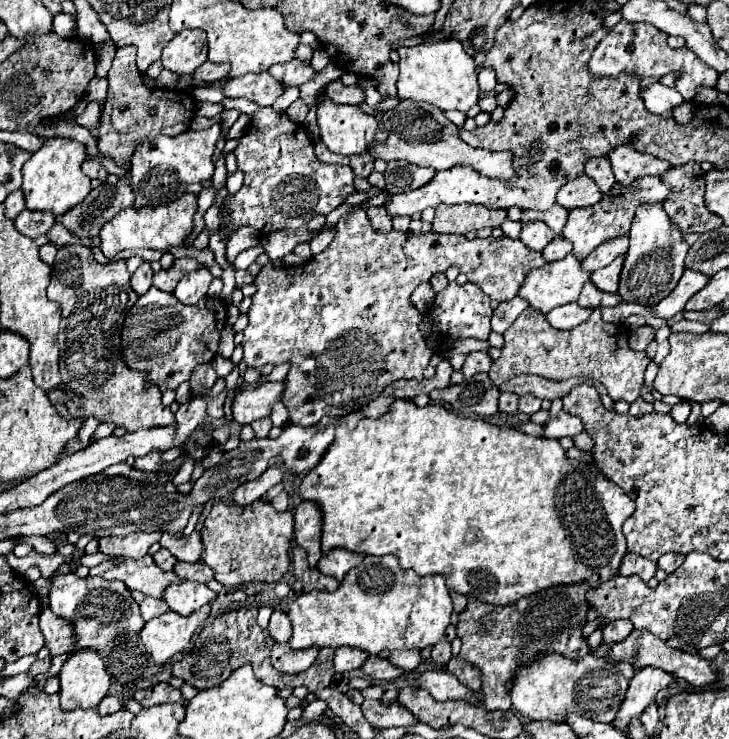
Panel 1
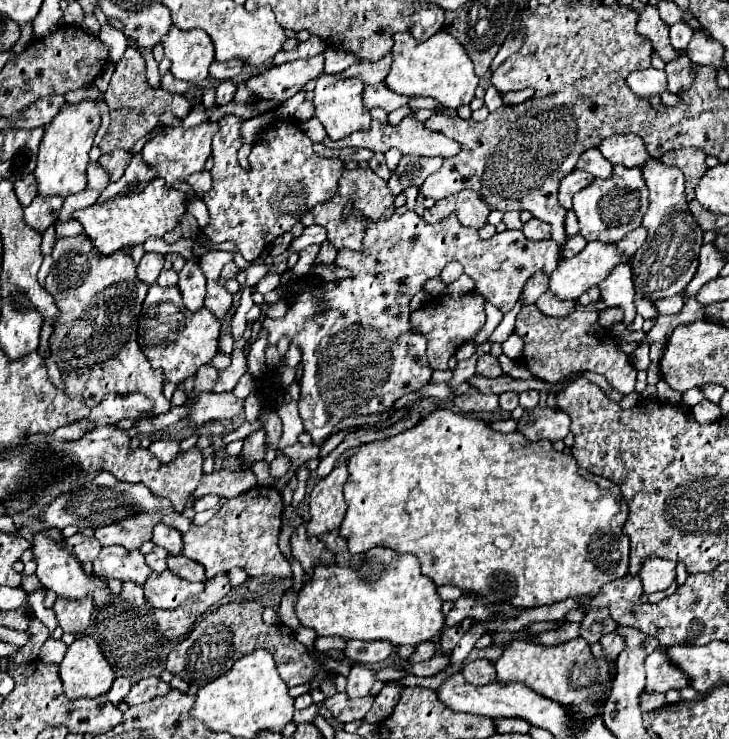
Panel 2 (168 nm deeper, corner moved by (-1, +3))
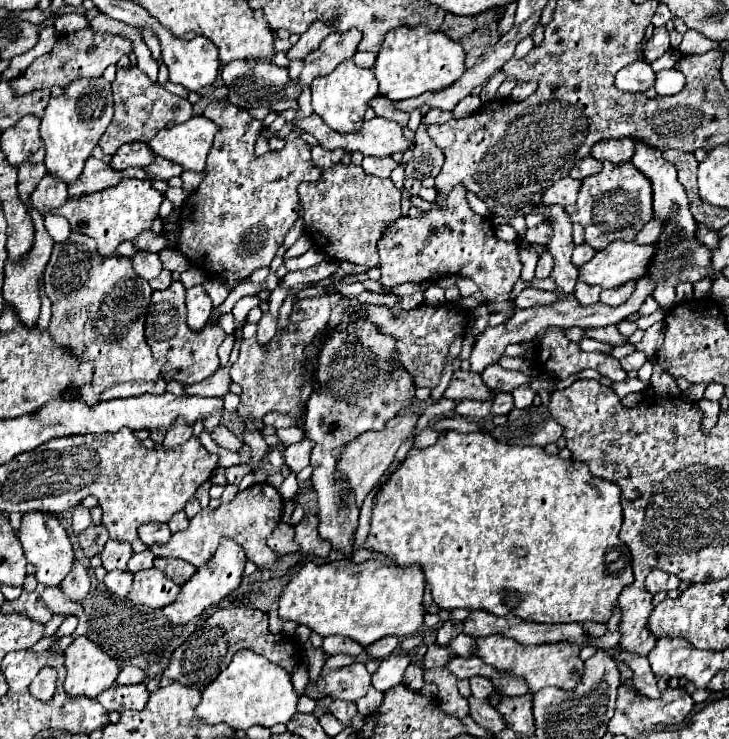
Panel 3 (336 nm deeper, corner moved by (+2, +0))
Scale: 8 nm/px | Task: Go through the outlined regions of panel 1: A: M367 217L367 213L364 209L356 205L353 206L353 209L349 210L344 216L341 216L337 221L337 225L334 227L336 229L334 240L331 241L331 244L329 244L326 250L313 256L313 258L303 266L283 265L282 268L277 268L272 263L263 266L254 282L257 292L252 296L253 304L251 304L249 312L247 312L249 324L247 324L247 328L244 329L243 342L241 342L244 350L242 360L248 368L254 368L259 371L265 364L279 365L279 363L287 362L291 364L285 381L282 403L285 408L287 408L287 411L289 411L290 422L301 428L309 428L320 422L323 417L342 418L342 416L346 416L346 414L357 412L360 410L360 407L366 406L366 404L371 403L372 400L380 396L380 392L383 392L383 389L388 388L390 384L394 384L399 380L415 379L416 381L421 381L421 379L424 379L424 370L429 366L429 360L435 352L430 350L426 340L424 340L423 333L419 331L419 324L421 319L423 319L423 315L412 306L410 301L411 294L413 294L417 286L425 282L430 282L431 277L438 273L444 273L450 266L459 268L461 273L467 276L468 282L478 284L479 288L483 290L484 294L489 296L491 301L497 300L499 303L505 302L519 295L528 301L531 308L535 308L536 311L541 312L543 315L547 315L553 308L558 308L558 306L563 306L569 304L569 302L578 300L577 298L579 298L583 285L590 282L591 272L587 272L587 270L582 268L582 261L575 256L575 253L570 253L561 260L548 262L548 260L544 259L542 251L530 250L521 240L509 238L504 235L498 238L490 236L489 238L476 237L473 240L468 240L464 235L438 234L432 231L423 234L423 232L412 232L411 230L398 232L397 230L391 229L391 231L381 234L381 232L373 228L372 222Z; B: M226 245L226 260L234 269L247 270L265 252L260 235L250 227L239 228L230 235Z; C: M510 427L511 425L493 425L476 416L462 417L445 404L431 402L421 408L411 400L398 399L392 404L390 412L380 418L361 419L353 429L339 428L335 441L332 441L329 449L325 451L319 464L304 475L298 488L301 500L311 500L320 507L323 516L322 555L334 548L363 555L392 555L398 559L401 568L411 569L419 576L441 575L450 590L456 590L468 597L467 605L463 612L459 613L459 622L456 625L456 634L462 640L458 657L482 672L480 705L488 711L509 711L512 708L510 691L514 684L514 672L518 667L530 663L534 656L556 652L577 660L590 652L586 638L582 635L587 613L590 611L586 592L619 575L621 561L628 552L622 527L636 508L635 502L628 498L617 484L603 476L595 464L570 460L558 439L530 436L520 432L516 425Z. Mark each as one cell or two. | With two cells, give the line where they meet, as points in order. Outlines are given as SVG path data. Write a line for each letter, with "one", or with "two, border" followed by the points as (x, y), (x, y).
A: two, border (548, 262), (532, 269), (526, 275), (518, 289), (518, 294)
B: two, border (259, 243), (247, 247), (230, 265)
C: two, border (590, 588), (583, 581), (553, 585), (504, 605), (486, 603), (473, 595), (468, 597)

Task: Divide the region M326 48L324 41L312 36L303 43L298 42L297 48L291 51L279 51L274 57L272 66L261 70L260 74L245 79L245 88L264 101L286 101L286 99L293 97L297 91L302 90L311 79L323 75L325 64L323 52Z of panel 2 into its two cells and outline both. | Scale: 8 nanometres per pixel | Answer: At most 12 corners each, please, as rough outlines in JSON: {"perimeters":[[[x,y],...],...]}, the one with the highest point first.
{"perimeters":[[[312,36],[291,51],[279,51],[273,64],[310,59],[326,48]],[[323,53],[245,79],[264,101],[286,101],[323,75]]]}

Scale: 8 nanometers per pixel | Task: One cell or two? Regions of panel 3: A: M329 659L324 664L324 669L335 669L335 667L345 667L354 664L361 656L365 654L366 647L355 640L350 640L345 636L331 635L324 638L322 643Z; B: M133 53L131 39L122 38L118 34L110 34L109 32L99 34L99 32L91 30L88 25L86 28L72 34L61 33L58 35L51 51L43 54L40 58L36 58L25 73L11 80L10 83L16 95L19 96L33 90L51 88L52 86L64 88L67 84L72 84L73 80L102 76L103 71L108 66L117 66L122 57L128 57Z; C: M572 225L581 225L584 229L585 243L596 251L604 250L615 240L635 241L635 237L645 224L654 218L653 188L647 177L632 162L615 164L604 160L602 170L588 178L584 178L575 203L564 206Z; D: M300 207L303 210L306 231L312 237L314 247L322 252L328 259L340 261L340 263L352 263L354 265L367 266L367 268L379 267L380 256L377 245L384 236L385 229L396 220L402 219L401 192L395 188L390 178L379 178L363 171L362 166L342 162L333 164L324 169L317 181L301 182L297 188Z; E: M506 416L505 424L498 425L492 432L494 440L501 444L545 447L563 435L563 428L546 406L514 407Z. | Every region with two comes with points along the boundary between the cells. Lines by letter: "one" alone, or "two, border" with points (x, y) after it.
A: two, border (330, 656), (347, 654), (358, 658)
B: one
C: one
D: one
E: one

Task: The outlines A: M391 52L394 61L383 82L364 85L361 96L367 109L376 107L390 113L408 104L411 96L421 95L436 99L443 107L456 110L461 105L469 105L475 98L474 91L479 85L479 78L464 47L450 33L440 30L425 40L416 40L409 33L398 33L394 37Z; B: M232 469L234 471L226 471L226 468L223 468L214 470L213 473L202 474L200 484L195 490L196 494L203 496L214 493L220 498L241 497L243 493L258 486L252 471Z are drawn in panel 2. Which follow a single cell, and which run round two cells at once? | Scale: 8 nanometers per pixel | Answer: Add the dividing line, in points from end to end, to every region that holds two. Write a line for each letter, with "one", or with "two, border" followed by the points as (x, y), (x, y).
A: two, border (382, 82), (394, 92), (410, 97)
B: one

